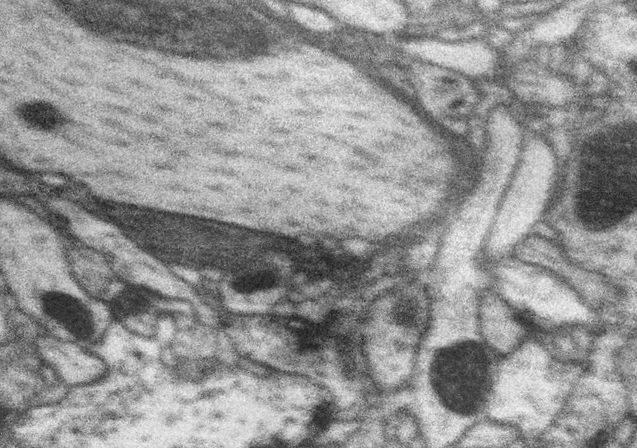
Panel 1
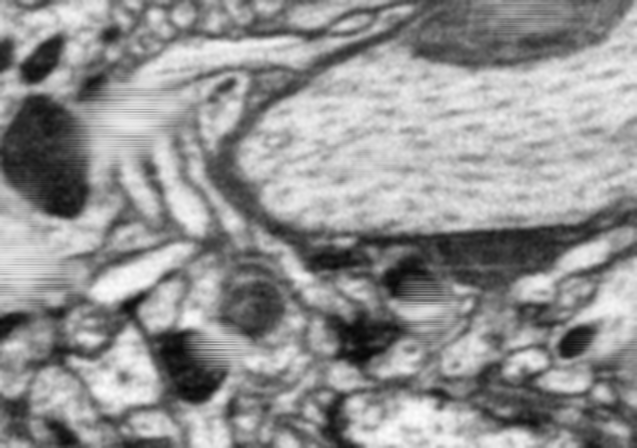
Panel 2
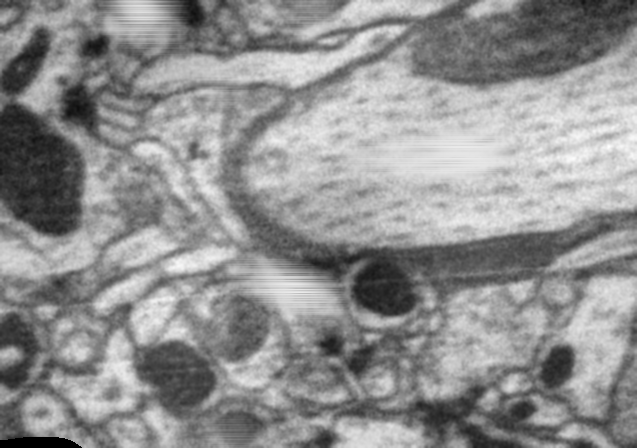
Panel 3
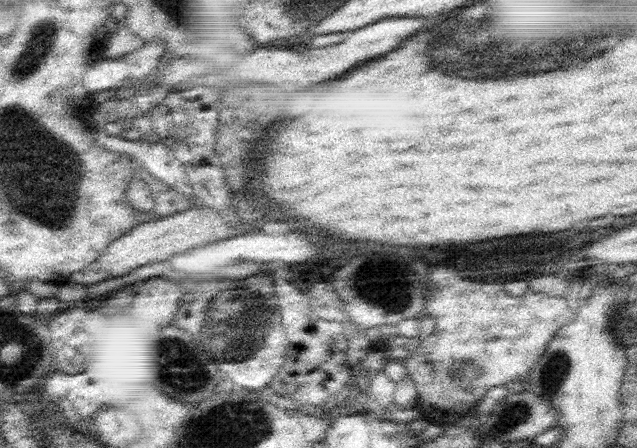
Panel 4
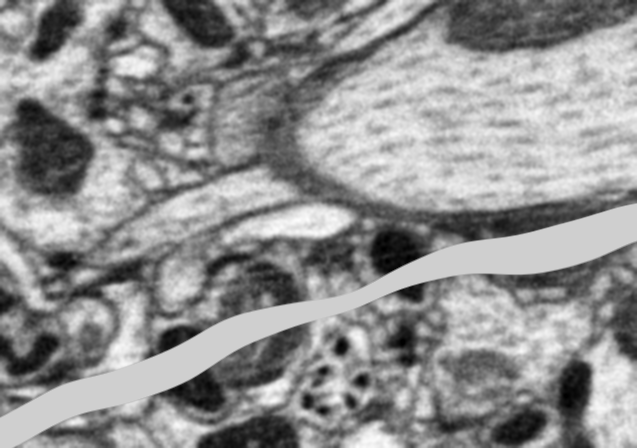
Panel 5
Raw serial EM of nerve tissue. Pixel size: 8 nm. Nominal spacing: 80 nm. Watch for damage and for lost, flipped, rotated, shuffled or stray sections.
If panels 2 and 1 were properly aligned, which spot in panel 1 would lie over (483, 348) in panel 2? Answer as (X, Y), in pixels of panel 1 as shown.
(178, 336)

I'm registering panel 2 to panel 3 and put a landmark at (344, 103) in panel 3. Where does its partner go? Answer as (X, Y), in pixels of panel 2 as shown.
(354, 84)

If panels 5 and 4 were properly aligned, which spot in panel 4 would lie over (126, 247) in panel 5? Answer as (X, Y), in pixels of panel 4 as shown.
(113, 266)

